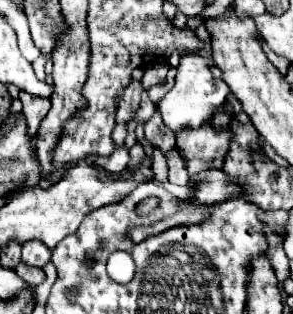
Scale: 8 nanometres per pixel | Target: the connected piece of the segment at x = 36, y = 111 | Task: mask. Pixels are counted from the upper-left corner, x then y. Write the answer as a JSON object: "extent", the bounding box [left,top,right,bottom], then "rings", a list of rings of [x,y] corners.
{"extent":[19,91,51,137],"rings":[[[27,91],[19,93],[19,99],[23,101],[23,113],[27,117],[27,127],[29,127],[29,135],[35,137],[37,127],[41,123],[41,119],[47,115],[47,111],[51,109],[51,99],[49,97],[37,97],[31,95]]]}

